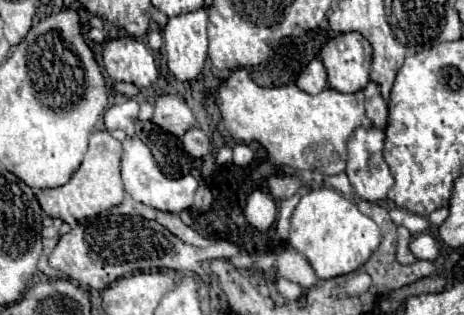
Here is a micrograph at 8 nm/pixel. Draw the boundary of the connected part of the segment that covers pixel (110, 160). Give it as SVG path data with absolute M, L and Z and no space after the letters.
M92 132L90 136L90 146L88 152L80 164L80 168L72 174L70 182L60 186L60 188L50 188L50 190L40 190L36 192L36 198L42 206L42 210L50 218L60 218L68 224L72 220L82 222L86 218L94 218L101 214L107 214L110 210L122 202L124 198L124 186L120 180L120 154L122 154L122 144L104 132Z

